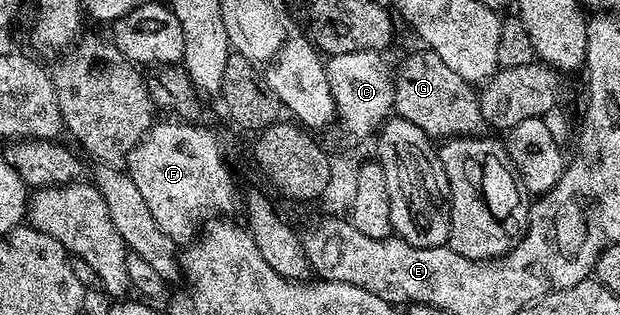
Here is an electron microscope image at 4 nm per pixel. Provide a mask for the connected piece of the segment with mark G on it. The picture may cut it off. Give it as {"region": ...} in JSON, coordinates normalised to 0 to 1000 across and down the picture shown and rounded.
{"region":[[[679,156],[669,175],[661,175],[648,200],[648,216],[640,216],[635,248],[635,333],[634,349],[640,375],[665,384],[671,410],[684,410],[684,422],[702,448],[718,448],[734,435],[777,435],[785,425],[787,406],[781,384],[781,359],[774,346],[771,289],[766,267],[748,257],[731,219],[723,219],[710,181],[692,156]]]}

